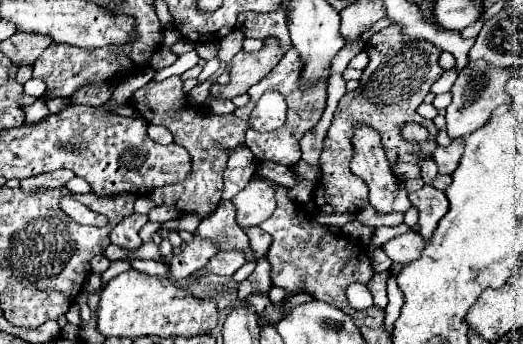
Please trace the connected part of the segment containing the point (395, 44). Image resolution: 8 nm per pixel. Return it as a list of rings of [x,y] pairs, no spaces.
[[[390,25],[386,29],[380,29],[370,37],[366,43],[368,53],[368,67],[362,73],[360,87],[356,91],[346,93],[340,99],[340,105],[334,113],[334,121],[328,129],[328,137],[324,139],[324,151],[320,157],[320,169],[322,177],[314,191],[316,207],[324,213],[354,213],[358,209],[364,209],[368,205],[368,187],[366,183],[350,173],[350,159],[352,159],[352,133],[354,125],[366,123],[380,131],[382,145],[386,151],[386,157],[390,165],[400,163],[416,163],[416,155],[432,155],[436,149],[436,139],[428,138],[424,143],[410,143],[402,139],[400,129],[406,123],[418,123],[428,129],[428,133],[436,135],[438,129],[432,121],[420,117],[416,113],[416,107],[422,103],[422,99],[428,95],[430,85],[440,79],[444,73],[438,65],[438,59],[442,55],[442,49],[438,49],[432,43],[418,43],[418,41],[406,41],[406,35],[402,33],[400,25]]]

